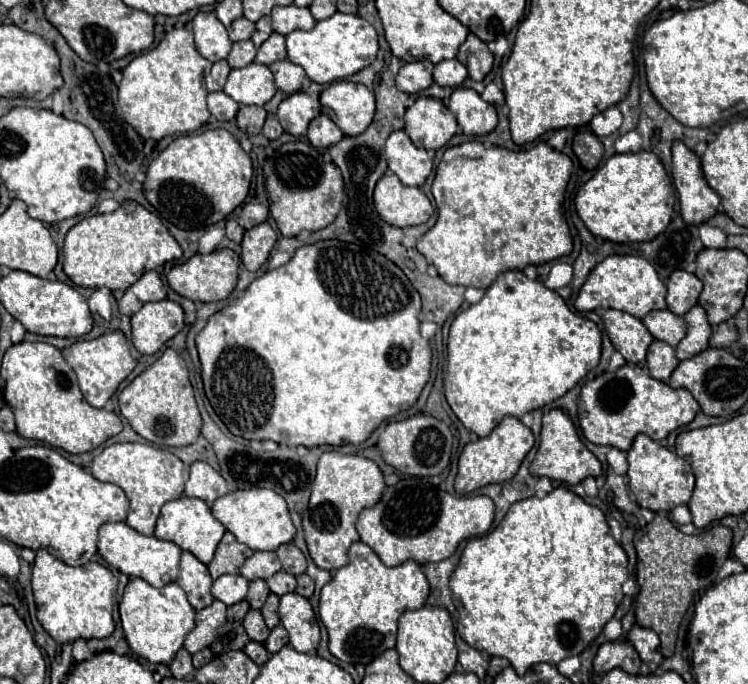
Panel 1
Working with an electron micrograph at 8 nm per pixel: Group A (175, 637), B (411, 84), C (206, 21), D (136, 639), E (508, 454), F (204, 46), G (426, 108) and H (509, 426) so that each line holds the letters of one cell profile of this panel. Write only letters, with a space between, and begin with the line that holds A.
A D
B
C F
E H
G

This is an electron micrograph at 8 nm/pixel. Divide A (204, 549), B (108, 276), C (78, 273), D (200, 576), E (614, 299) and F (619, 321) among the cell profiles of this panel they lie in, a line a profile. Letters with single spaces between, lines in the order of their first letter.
A
B C
D
E
F

